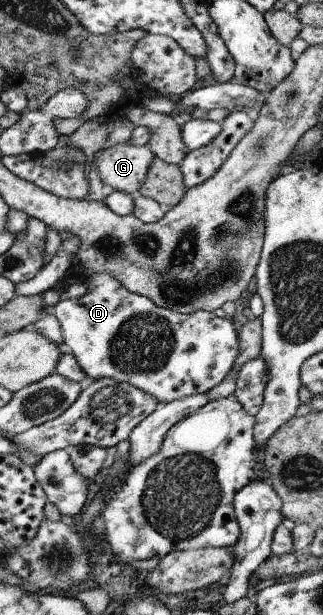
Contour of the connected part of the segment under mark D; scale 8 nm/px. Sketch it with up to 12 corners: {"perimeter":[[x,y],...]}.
{"perimeter":[[108,272],[49,312],[88,381],[168,403],[227,376],[236,330]]}

